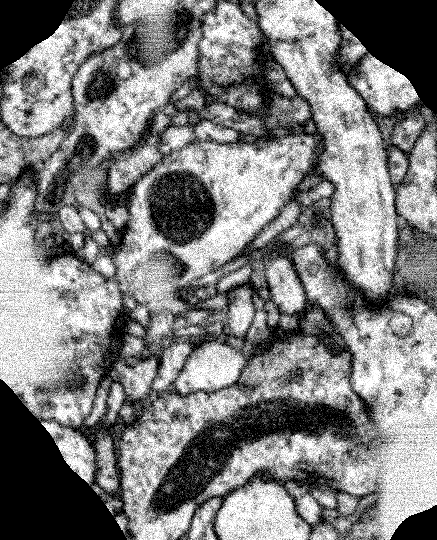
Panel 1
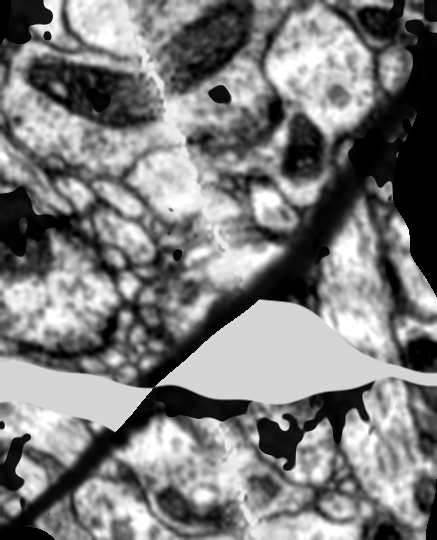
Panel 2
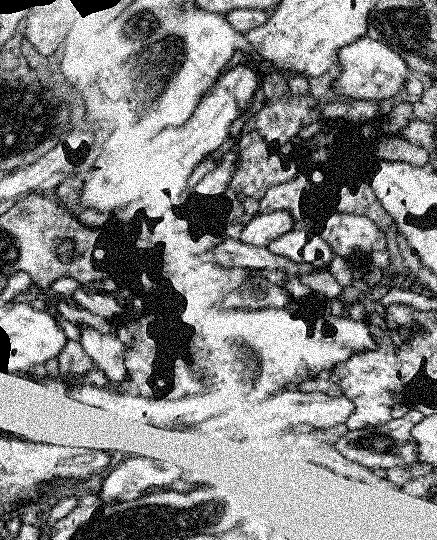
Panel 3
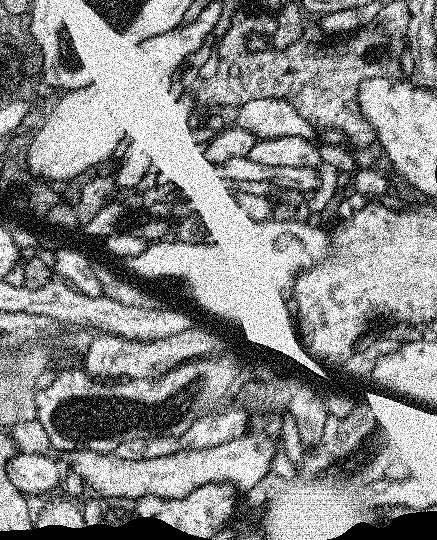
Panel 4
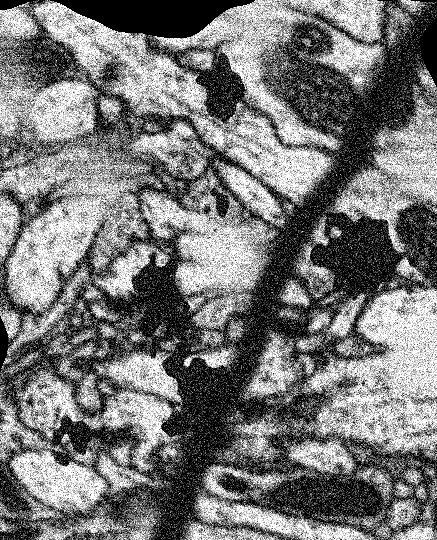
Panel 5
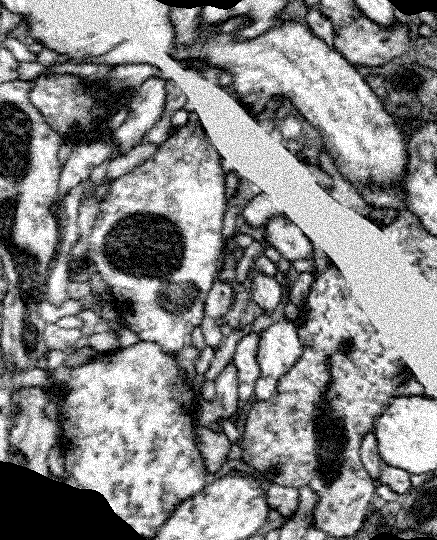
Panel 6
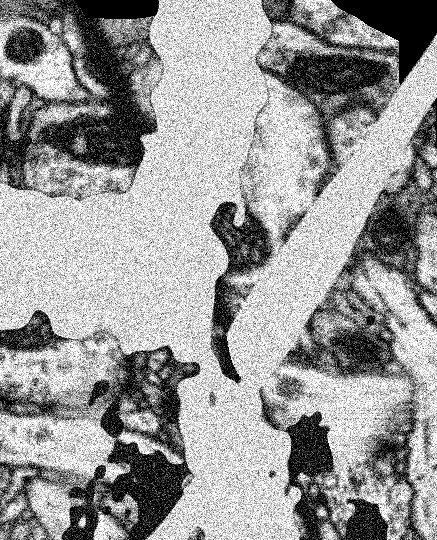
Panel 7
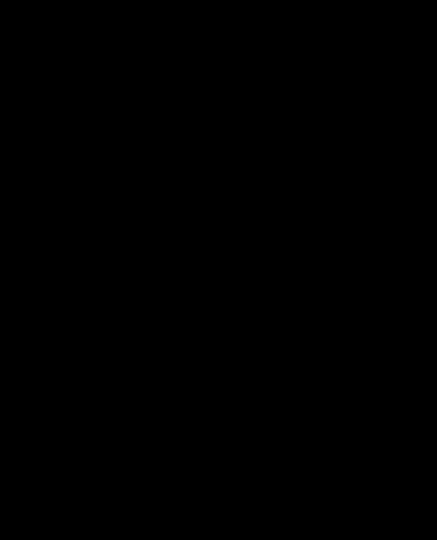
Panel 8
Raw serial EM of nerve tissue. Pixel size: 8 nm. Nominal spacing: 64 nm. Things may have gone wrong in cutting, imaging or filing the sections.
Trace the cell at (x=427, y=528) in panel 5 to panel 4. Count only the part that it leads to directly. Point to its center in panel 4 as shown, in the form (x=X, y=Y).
(x=31, y=474)

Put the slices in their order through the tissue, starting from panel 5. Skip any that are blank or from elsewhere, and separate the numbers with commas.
5, 3, 4, 6, 1, 2, 7

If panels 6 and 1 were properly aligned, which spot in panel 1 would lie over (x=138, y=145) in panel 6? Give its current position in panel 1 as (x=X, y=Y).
(x=238, y=127)

